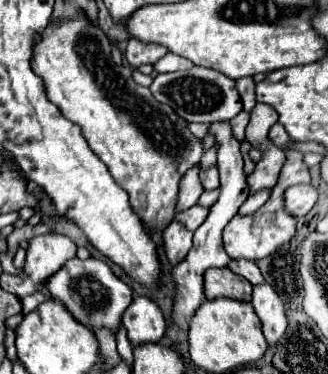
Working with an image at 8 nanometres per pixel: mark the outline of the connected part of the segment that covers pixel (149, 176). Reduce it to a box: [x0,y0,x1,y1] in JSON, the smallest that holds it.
[32,17,202,233]

